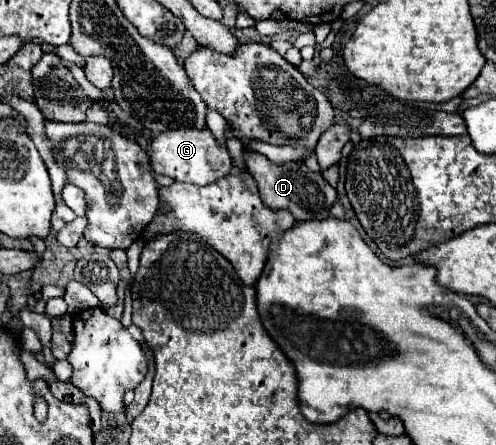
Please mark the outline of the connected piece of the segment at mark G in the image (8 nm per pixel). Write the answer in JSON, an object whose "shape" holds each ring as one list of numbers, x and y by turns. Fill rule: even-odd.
{"shape":[[182,128,182,130,160,132,150,144,150,162,158,174,170,176,178,182,190,182,196,186,212,184,214,180,226,176,232,168,232,158,226,146,218,144,218,140,214,140,214,134,208,128,202,130]]}

